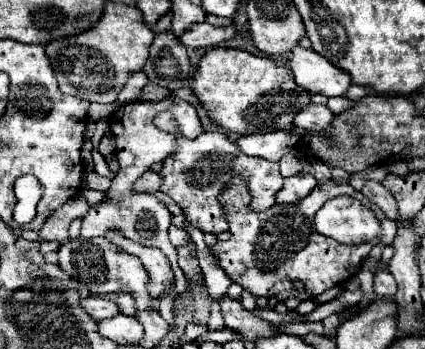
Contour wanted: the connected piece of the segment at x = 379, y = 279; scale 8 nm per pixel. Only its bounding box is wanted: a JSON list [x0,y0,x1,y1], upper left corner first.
[373,272,397,296]

